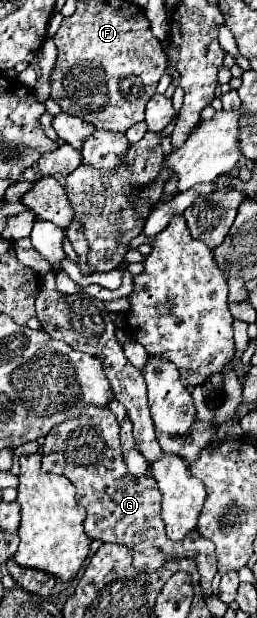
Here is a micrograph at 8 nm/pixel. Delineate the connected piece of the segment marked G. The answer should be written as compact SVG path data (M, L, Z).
M85 408L81 416L59 424L49 432L43 444L43 472L61 474L77 488L77 502L87 508L85 532L103 542L117 542L133 548L137 570L159 570L167 558L193 558L201 574L201 588L207 594L217 572L215 548L197 530L185 540L173 542L165 536L161 520L161 492L151 476L135 478L127 472L121 446L119 422L109 408Z

